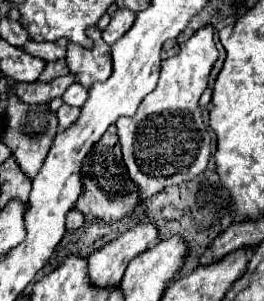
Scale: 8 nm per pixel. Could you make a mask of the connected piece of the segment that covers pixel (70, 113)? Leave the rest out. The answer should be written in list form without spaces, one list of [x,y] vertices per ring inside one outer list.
[[[62,105],[58,109],[58,121],[60,121],[60,129],[68,129],[70,125],[74,125],[74,121],[78,121],[80,117],[80,109],[78,107],[70,107],[70,105]]]

